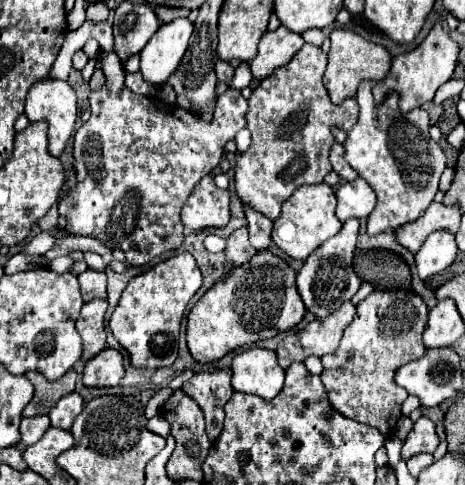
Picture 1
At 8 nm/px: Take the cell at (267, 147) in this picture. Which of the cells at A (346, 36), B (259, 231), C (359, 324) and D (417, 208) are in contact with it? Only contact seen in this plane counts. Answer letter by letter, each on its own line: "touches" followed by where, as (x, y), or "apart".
A: touches (327, 90)
B: touches (258, 211)
C: apart
D: touches (358, 113)

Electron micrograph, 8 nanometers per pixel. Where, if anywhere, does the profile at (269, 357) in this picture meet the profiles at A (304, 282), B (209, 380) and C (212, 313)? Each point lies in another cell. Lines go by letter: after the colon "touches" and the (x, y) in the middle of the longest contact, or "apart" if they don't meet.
A: apart
B: touches (231, 380)
C: touches (246, 347)

